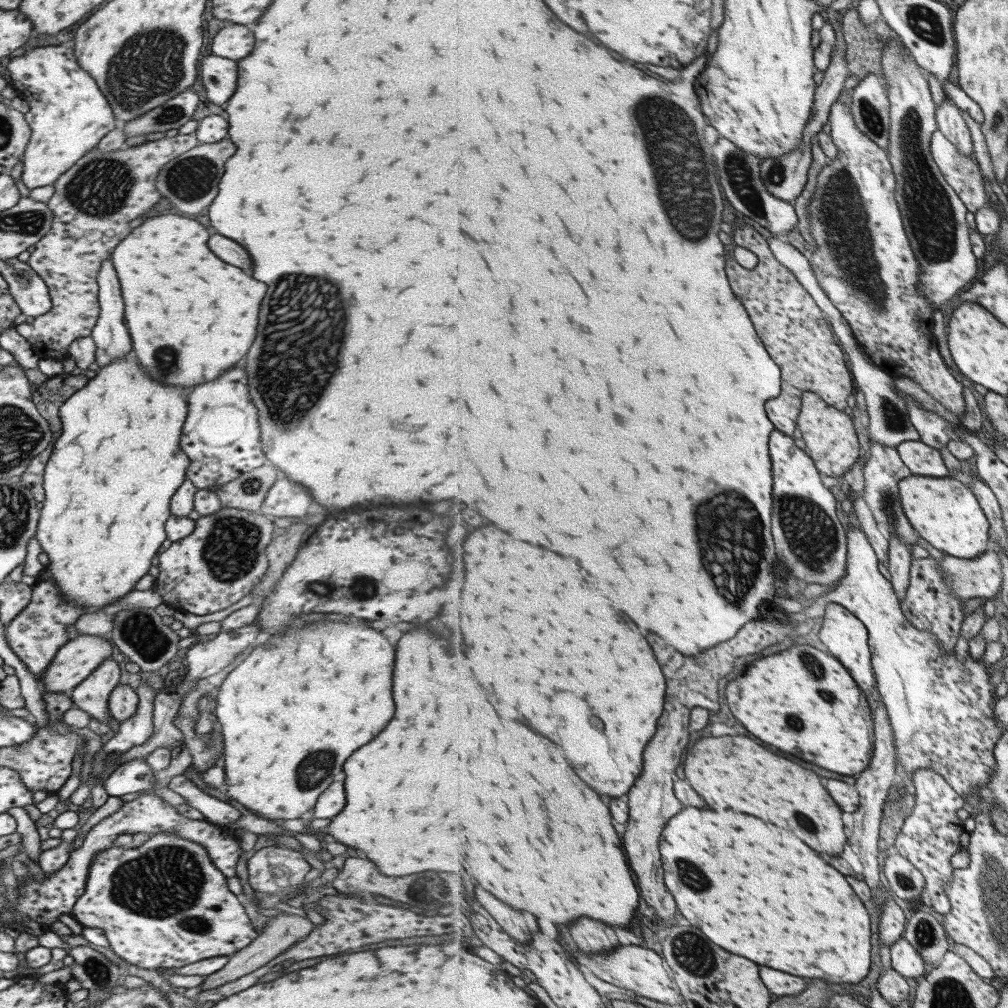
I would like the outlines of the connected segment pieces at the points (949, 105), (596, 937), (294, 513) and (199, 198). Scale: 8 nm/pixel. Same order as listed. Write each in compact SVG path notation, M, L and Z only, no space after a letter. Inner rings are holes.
M945 100L938 106L936 117L938 129L945 134L947 140L953 142L959 152L973 156L975 152L973 135L961 108L955 102Z
M593 918L577 920L577 924L571 926L571 934L575 942L579 944L579 950L588 952L588 954L609 952L619 946L619 938L615 930L609 924L593 920Z
M280 476L269 487L260 507L262 514L268 518L302 517L307 514L307 508L312 498L309 491L301 484L293 484Z
M227 140L199 143L188 151L182 152L168 160L157 173L154 187L167 199L167 202L181 214L197 214L211 204L217 194L217 183L223 174L225 160L235 152L235 146Z

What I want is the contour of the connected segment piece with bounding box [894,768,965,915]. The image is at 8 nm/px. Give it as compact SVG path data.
M922 768L915 771L913 782L916 790L916 805L897 836L894 846L899 854L907 857L925 875L926 886L920 897L922 904L939 914L946 915L951 912L952 904L945 894L947 892L945 886L953 882L953 856L963 848L961 844L963 822L955 812L965 806L965 798L942 774L933 769Z

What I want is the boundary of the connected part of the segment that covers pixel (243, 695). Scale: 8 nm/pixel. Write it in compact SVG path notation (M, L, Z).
M325 618L317 622L305 622L289 628L283 634L271 635L264 645L255 646L244 660L241 660L231 670L221 685L214 692L212 715L214 716L222 740L222 762L225 784L223 790L233 800L245 808L257 812L265 820L300 819L303 812L313 808L316 798L333 782L333 776L341 772L341 764L345 758L357 750L359 746L367 744L393 716L393 700L391 700L391 674L393 674L393 646L385 640L385 636L365 622L359 624L357 618Z

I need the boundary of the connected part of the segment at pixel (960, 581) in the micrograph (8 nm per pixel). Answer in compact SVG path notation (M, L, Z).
M988 550L974 559L944 554L939 560L946 582L961 600L991 600L1004 586L1004 564L997 551Z

